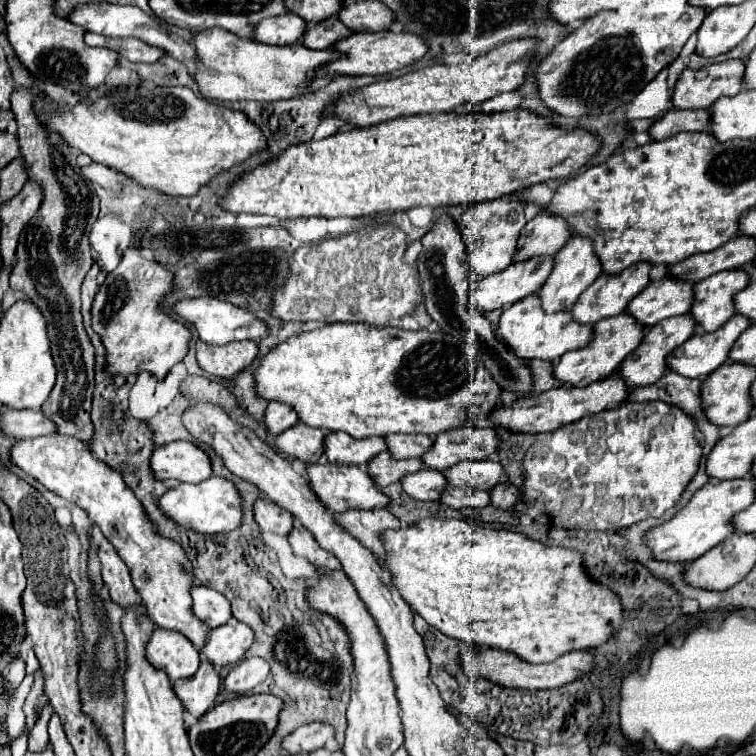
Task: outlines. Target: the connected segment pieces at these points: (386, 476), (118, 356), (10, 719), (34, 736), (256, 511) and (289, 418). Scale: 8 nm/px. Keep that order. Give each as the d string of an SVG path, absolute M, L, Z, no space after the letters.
M387 451L377 453L377 457L373 457L373 461L367 463L367 473L377 487L387 487L391 483L397 483L403 475L415 473L417 469L421 469L421 459L393 461L389 459Z
M133 243L115 271L111 271L95 295L91 307L91 327L105 347L105 371L109 377L133 377L143 371L163 381L169 369L187 353L189 329L157 311L157 301L173 289L173 277L155 261L143 261L141 249Z
M27 675L9 701L5 723L7 723L7 735L9 735L11 741L15 741L25 729L25 715L23 715L21 707L23 707L23 701L25 701L29 689L31 689L31 683L33 683L33 675Z
M45 705L37 723L35 723L35 727L27 735L27 751L29 753L41 753L41 751L47 749L47 745L49 745L49 735L47 735L49 717L51 717L51 707Z
M257 499L253 505L253 517L261 531L287 535L293 529L293 515L269 499Z
M271 401L265 411L265 425L267 425L267 439L271 441L275 435L283 433L285 429L293 427L297 423L297 413L289 409L289 405Z

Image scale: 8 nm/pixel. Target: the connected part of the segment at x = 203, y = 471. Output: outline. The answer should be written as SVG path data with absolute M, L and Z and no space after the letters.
M173 441L159 445L151 453L151 471L159 481L201 483L211 475L211 463L205 451L191 441Z

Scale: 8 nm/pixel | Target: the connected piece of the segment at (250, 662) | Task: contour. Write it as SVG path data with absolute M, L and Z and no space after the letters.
M259 657L243 659L223 679L223 687L229 693L243 695L243 693L251 691L255 685L259 685L261 681L265 681L267 675L269 675L269 663L265 663L265 659L259 659Z

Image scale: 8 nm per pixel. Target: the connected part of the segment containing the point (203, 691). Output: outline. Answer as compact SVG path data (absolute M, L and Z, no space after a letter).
M201 659L201 667L193 677L173 683L173 691L183 703L183 707L191 715L195 715L186 717L190 718L188 724L185 724L186 729L197 721L196 717L201 717L209 709L209 705L219 693L219 687L221 687L221 677L217 675L215 667L209 665L209 661L205 659Z

